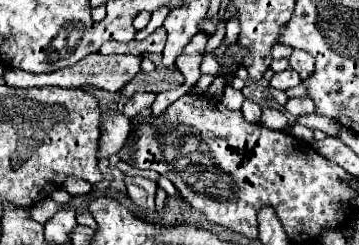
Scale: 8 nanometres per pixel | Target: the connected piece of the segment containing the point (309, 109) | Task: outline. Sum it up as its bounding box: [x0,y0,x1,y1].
[285,96,317,118]

